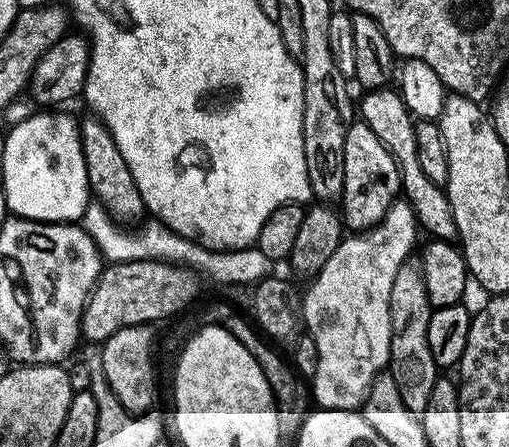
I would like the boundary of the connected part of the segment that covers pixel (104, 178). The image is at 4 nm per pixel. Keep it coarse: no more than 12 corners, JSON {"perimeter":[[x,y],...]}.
{"perimeter":[[79,120],[92,197],[116,222],[142,221],[143,199],[113,134]]}

